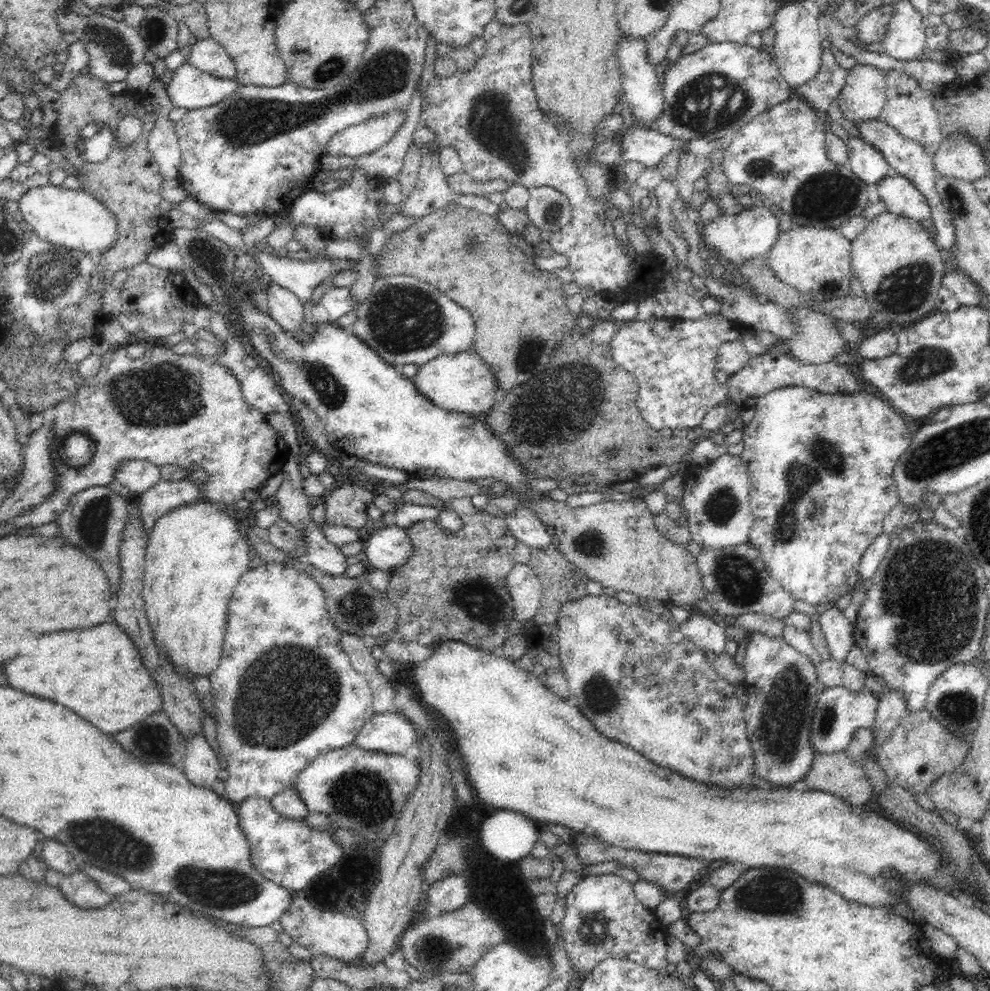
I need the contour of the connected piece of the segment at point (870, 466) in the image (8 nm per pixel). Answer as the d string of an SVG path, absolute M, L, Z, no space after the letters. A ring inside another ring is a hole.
M788 386L760 396L754 405L754 410L752 422L743 428L744 450L740 455L750 474L750 504L755 518L748 538L749 543L760 551L761 559L765 562L765 570L784 590L787 590L795 599L808 602L812 606L827 607L834 604L842 595L856 588L862 555L866 552L866 548L874 542L874 538L883 533L884 518L899 500L896 483L894 483L894 466L900 455L912 442L913 432L908 430L907 419L889 406L886 400L866 393L850 396L843 393L828 395L802 386Z

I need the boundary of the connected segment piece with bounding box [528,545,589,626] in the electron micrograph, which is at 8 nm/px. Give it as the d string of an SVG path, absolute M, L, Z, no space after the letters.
M554 545L546 546L546 548L531 548L528 565L539 577L543 591L540 606L533 617L534 625L556 625L563 604L589 594L586 590L588 576L562 555Z

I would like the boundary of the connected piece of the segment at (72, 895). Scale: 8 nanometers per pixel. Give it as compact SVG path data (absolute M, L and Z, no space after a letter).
M84 871L64 875L58 885L64 898L78 908L102 908L110 903L112 897L92 881Z

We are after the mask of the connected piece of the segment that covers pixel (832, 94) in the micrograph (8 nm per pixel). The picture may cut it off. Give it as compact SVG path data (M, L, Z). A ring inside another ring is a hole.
M827 47L823 50L817 75L806 84L797 87L794 93L804 99L815 111L825 116L832 101L840 94L846 75L847 70L838 65L834 50Z

